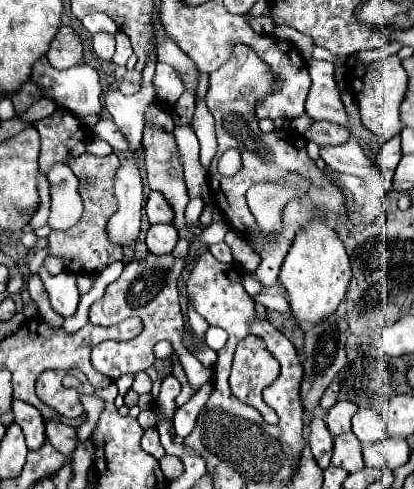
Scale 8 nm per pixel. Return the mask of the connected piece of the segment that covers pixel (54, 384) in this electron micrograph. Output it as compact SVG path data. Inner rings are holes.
M51 370L43 372L37 380L37 396L55 408L61 416L75 418L83 416L85 408L81 404L81 392L77 388L65 388L63 386L65 370Z

